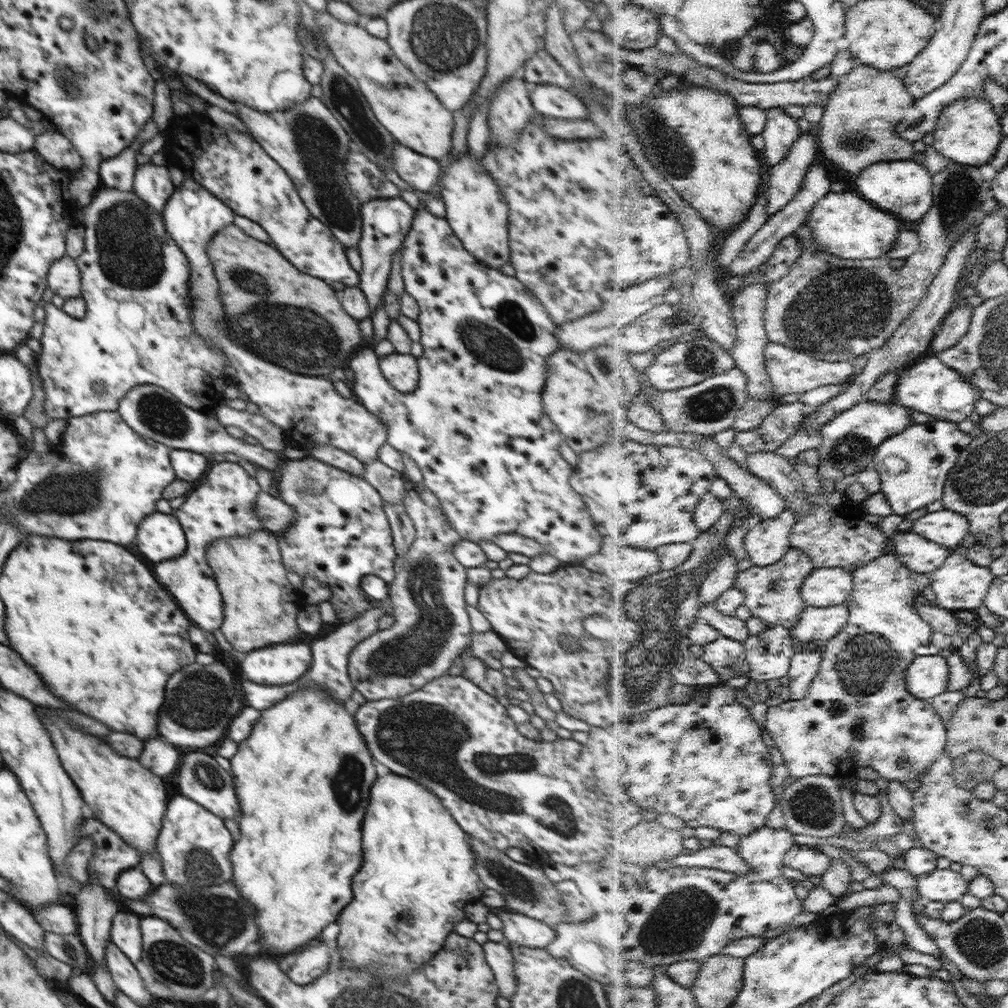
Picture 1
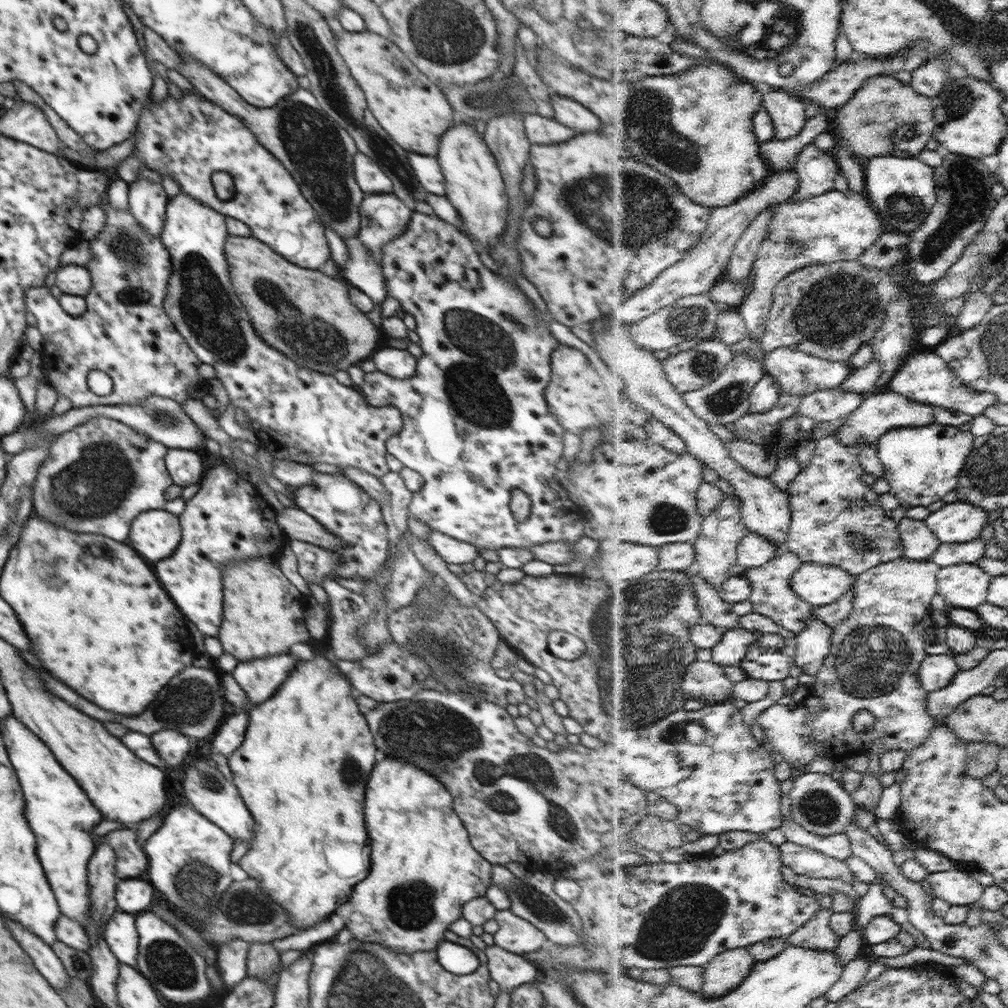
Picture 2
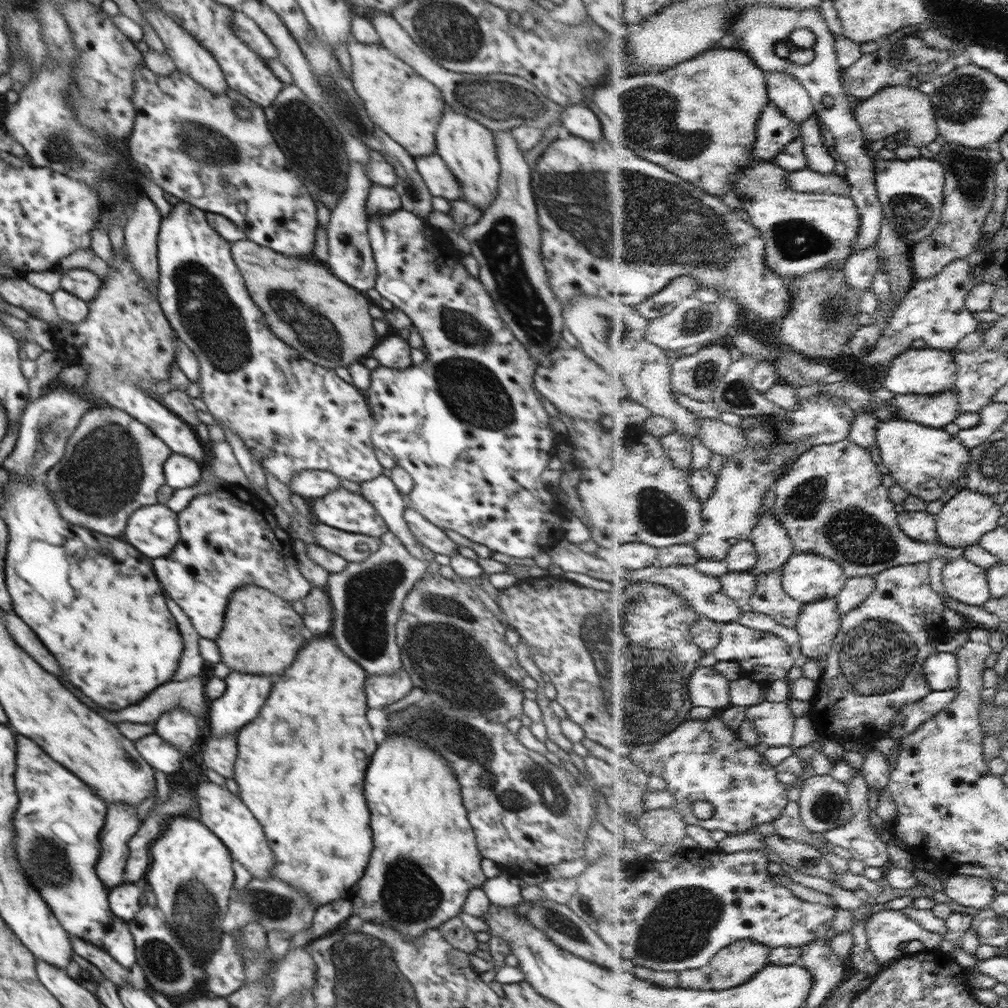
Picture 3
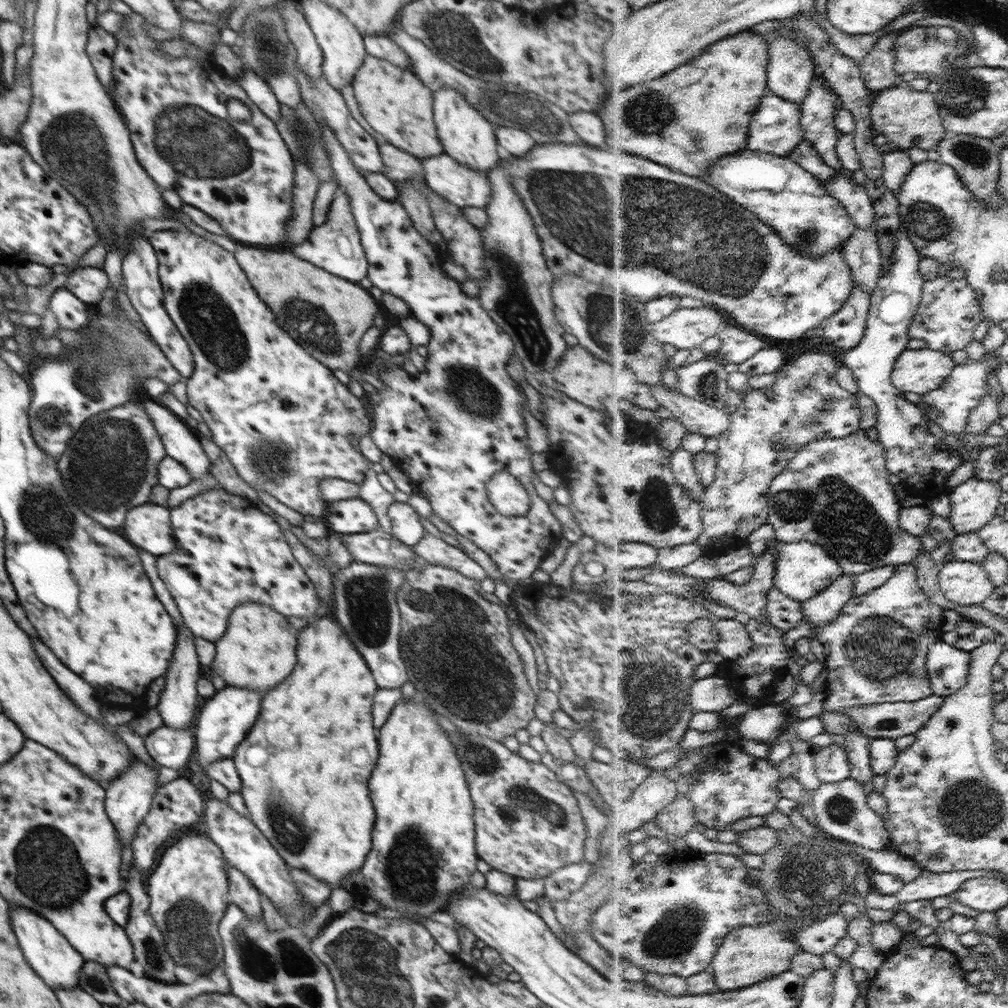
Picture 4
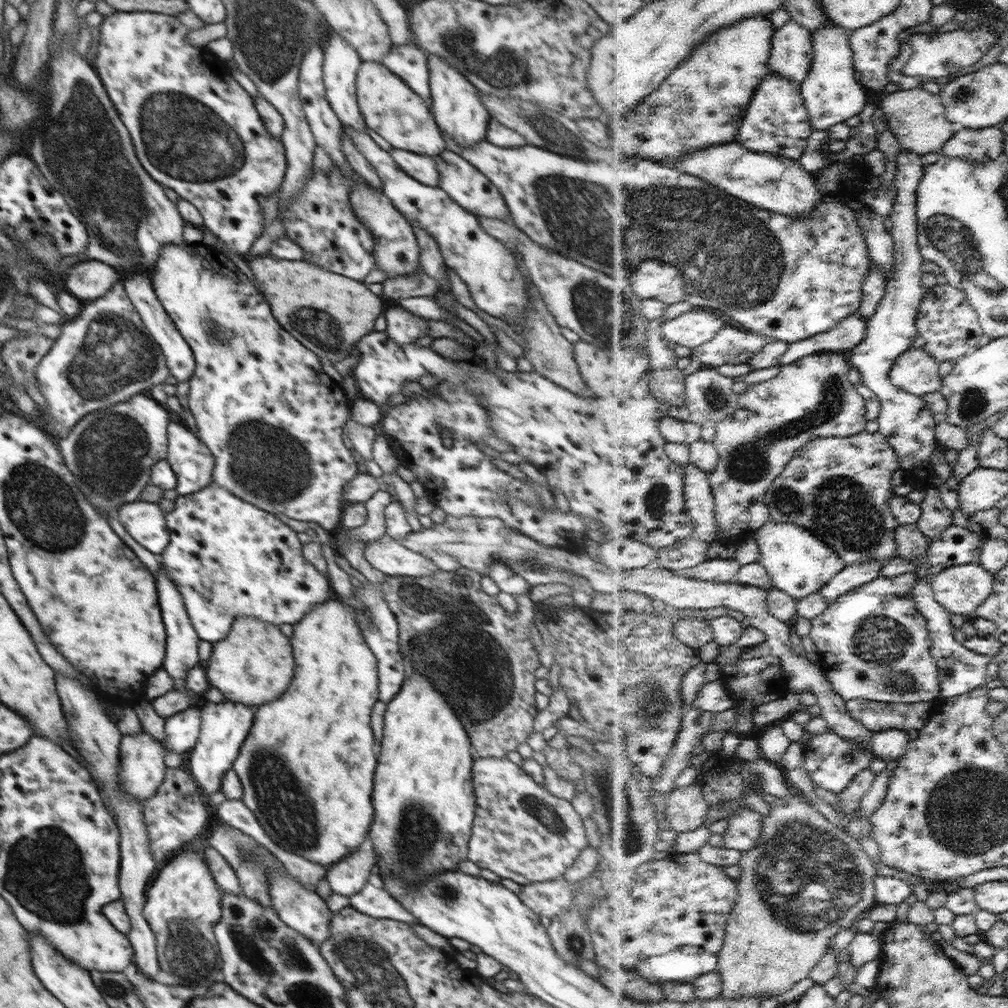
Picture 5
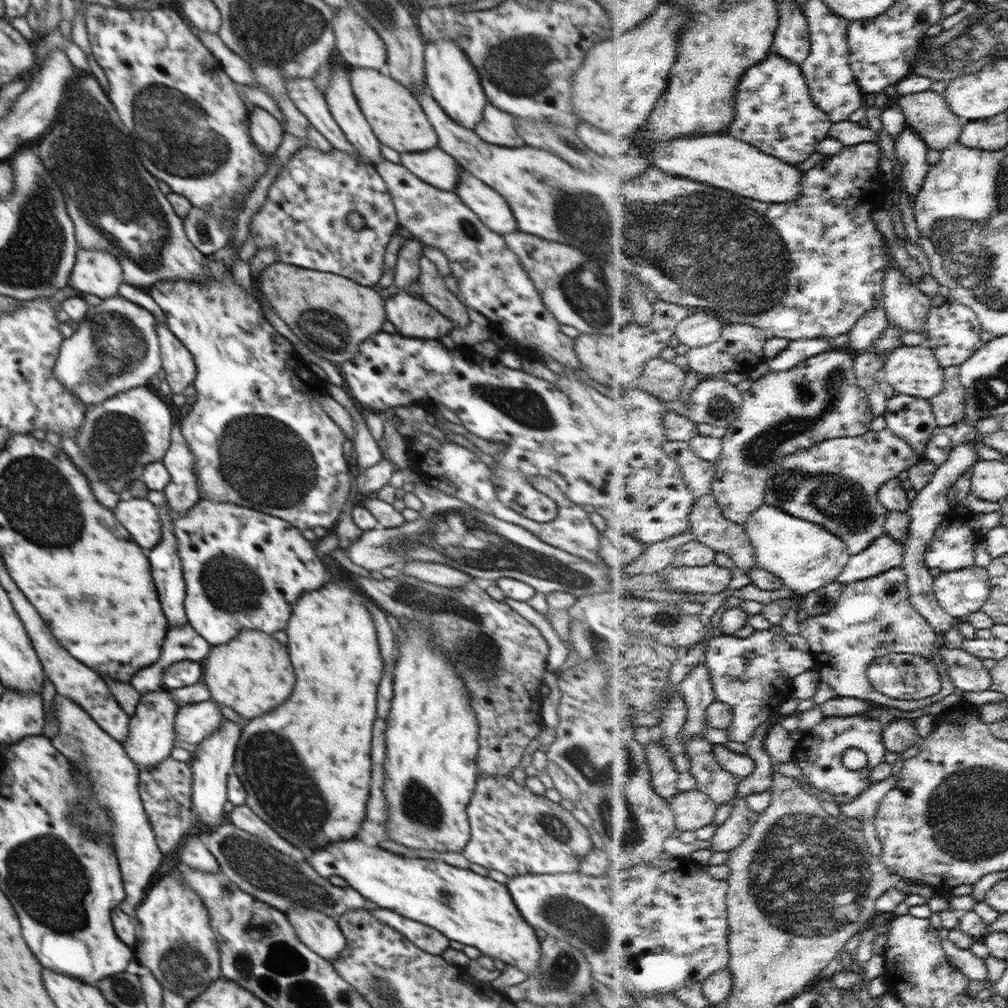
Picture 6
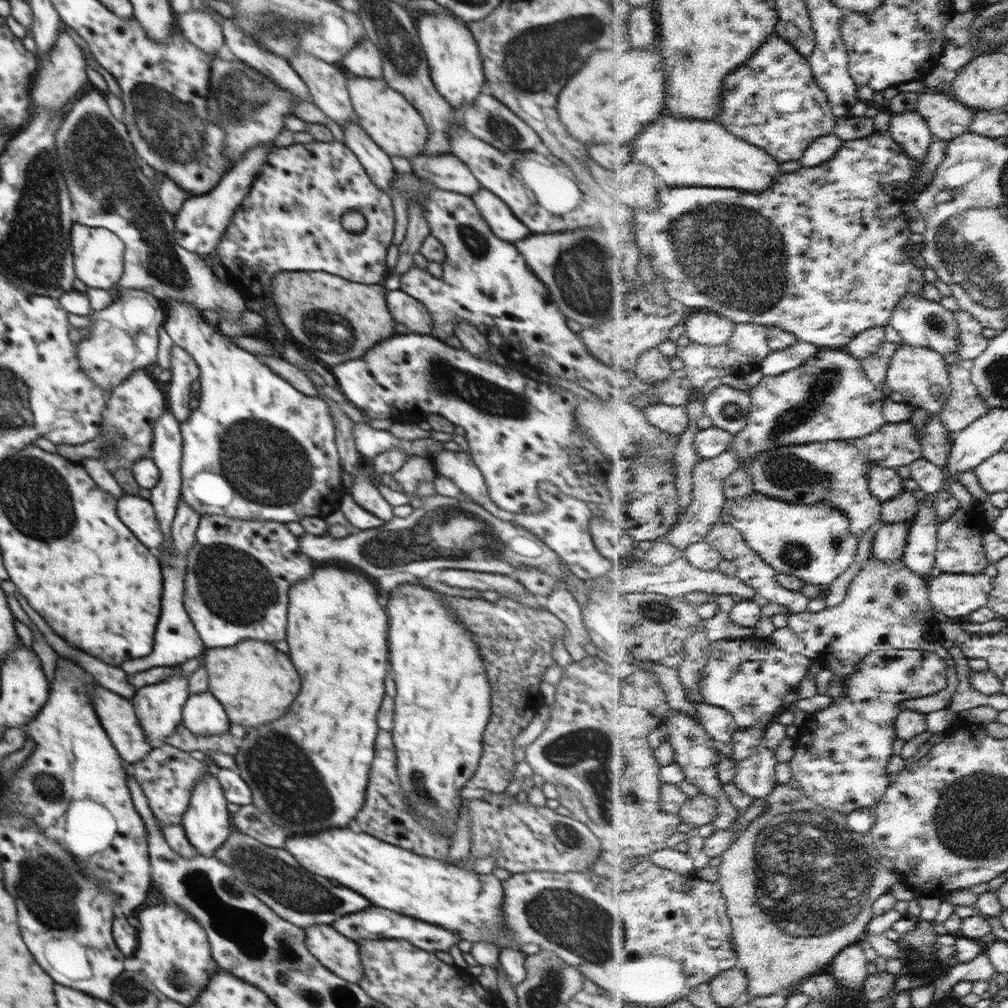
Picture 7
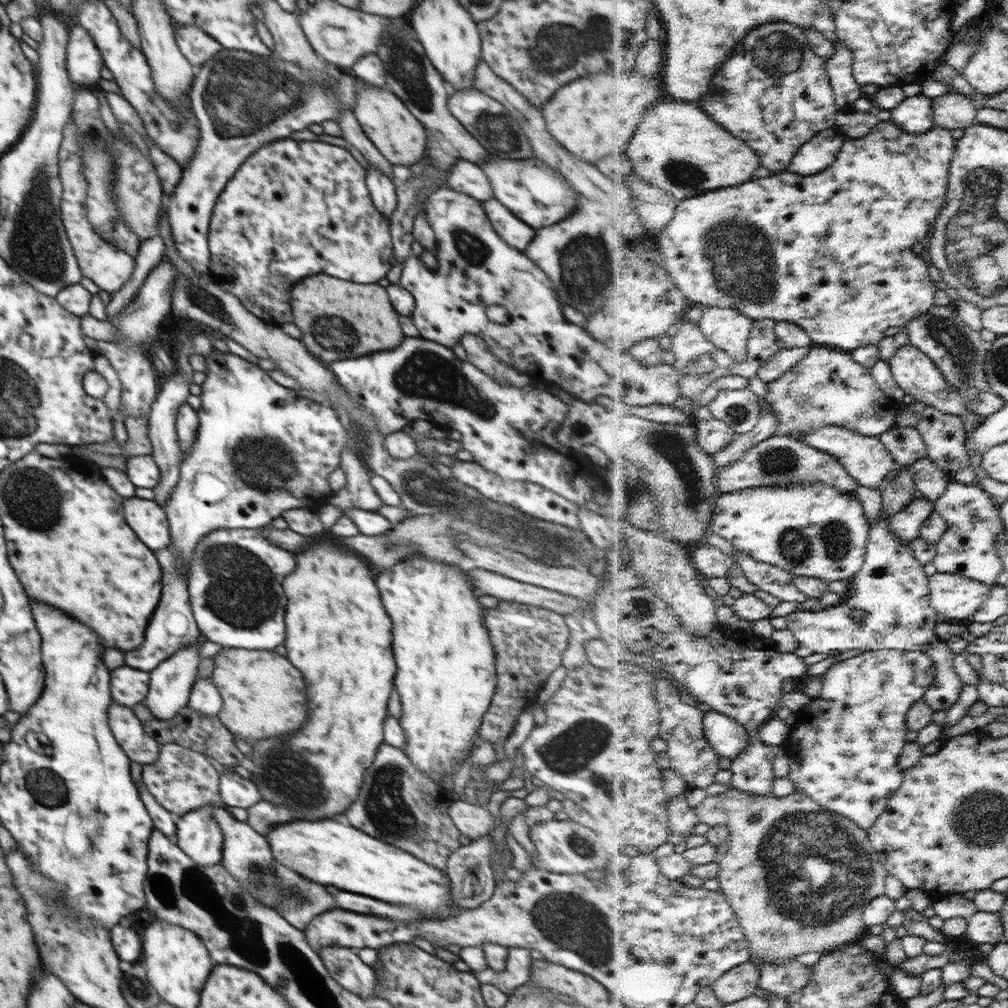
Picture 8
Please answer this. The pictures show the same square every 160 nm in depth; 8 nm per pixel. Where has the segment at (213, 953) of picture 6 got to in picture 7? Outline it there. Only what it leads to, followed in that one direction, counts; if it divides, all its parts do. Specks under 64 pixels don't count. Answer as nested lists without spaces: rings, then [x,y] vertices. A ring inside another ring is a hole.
[[[168,899],[144,908],[136,918],[140,928],[138,948],[133,956],[142,962],[141,971],[154,983],[152,989],[163,998],[190,1006],[216,972],[217,964],[212,958],[206,931],[188,911]]]

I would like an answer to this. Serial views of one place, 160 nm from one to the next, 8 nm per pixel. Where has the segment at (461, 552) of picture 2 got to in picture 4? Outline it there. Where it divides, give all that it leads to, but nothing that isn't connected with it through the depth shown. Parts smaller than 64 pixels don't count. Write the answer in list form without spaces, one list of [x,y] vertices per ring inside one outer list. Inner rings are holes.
[[[394,502],[388,507],[392,523],[392,536],[409,547],[418,544],[425,535],[424,526],[416,510],[407,503]]]

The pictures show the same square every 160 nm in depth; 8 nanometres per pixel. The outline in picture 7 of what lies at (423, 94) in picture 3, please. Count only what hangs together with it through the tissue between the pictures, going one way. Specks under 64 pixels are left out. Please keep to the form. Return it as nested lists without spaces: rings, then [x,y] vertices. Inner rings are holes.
[[[354,76],[347,80],[351,105],[358,124],[389,157],[410,160],[422,154],[428,138],[428,129],[423,116],[397,90],[382,79]]]

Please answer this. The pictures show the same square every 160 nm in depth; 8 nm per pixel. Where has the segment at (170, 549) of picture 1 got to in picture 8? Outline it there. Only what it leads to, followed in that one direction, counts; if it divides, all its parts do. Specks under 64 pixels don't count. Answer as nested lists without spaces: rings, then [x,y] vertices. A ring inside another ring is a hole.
[[[125,498],[123,506],[128,526],[149,549],[160,550],[171,544],[167,514],[156,501]]]

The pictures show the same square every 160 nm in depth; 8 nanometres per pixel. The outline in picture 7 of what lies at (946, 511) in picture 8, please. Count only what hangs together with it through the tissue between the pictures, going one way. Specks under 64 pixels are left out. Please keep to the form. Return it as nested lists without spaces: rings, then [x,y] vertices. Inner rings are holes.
[[[958,509],[950,520],[940,525],[937,566],[944,573],[984,574],[990,563],[984,548],[984,528],[980,524],[972,524],[966,510]]]

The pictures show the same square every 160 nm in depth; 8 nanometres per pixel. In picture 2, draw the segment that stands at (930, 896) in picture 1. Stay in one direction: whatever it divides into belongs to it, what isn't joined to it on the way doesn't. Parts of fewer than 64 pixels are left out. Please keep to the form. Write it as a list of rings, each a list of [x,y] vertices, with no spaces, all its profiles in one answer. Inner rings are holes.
[[[952,868],[930,874],[934,895],[944,898],[956,906],[980,903],[987,886],[970,876],[970,871]]]

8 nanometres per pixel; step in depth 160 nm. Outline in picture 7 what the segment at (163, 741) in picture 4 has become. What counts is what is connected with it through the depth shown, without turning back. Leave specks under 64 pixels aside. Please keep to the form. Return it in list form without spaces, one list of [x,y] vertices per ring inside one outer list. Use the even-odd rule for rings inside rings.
[[[212,692],[190,695],[182,710],[182,721],[189,732],[201,736],[229,733],[231,724],[222,704]]]

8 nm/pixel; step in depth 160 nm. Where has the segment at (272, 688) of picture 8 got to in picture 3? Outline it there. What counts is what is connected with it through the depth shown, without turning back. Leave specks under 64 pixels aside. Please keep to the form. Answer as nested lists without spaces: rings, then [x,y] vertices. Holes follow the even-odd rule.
[[[244,585],[231,594],[223,618],[224,630],[220,632],[216,644],[221,654],[221,662],[231,670],[250,674],[280,674],[286,670],[296,652],[304,646],[302,630],[303,617],[294,611],[292,603],[261,586]]]

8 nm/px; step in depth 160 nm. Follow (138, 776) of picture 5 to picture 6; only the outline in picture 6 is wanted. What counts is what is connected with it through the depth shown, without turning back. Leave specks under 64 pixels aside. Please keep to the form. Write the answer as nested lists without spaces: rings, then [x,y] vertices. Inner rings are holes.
[[[168,689],[146,692],[146,695],[141,696],[135,714],[129,722],[130,736],[123,742],[124,751],[136,764],[137,769],[152,769],[171,756],[174,739],[177,739],[174,723],[179,708]]]

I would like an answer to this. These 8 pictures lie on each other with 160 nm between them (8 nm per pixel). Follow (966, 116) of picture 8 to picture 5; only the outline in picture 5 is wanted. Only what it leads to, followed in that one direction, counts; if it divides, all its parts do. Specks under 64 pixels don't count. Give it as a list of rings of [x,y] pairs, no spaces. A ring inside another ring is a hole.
[[[914,86],[908,90],[900,88],[895,93],[883,94],[878,106],[885,113],[889,130],[898,138],[901,148],[907,148],[920,154],[937,152],[943,154],[948,142],[957,133],[959,126],[947,115],[940,92],[930,91],[926,86]]]

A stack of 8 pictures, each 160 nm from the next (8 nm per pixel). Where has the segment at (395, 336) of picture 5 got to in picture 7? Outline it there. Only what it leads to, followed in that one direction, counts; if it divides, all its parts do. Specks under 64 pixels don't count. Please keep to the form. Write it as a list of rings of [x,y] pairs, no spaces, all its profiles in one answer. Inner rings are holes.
[[[392,290],[386,294],[388,308],[396,323],[407,326],[412,333],[430,335],[433,324],[427,306],[402,290]]]

